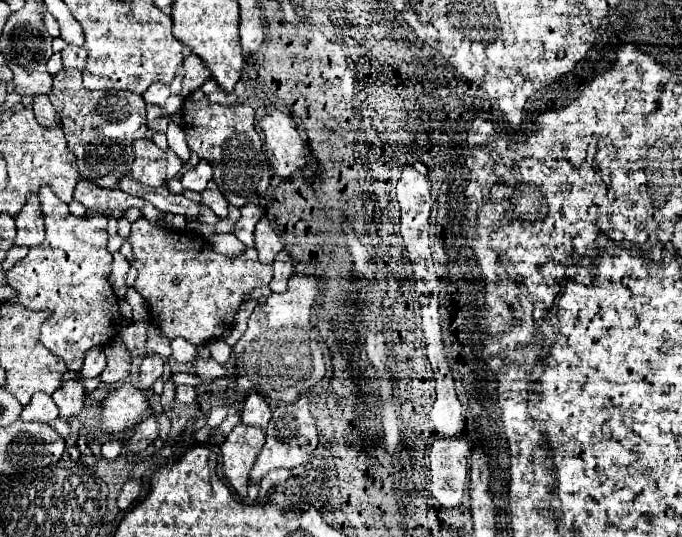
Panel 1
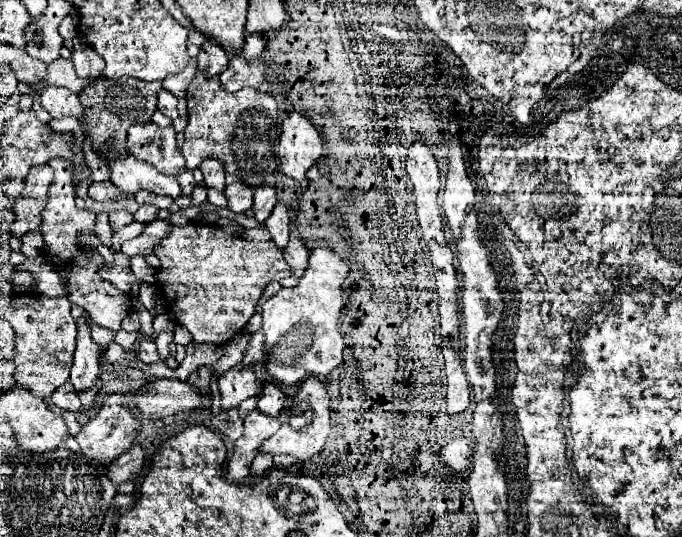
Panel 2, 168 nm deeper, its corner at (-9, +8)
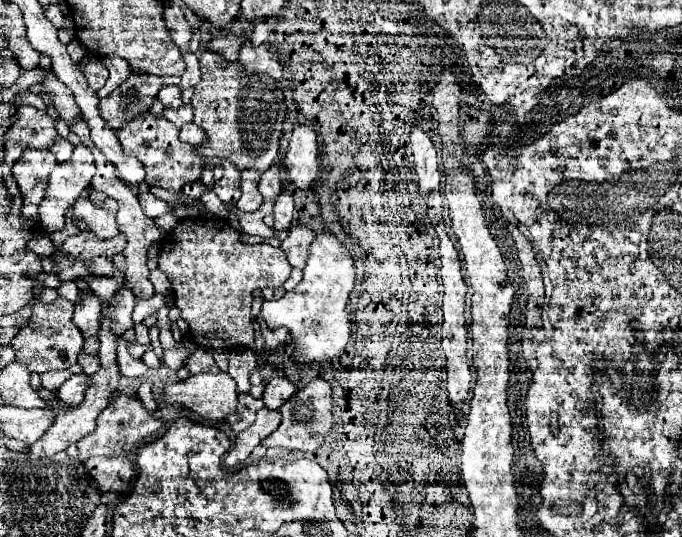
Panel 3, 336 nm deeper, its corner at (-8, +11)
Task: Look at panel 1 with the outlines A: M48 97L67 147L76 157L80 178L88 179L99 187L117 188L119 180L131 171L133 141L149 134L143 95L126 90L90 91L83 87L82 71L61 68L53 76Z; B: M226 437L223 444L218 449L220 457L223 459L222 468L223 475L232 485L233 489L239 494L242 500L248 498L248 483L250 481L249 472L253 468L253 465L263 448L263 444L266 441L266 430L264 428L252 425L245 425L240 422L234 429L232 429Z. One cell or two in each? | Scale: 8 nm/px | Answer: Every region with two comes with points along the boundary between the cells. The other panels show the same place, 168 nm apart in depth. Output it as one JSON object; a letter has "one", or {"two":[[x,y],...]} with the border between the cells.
{"A":"one","B":"one"}

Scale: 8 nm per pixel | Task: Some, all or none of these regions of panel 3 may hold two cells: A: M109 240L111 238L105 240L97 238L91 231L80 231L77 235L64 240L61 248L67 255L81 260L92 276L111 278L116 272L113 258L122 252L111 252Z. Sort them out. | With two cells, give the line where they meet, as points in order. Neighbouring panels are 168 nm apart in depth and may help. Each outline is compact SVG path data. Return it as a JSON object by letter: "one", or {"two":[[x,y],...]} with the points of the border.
{"A":"one"}

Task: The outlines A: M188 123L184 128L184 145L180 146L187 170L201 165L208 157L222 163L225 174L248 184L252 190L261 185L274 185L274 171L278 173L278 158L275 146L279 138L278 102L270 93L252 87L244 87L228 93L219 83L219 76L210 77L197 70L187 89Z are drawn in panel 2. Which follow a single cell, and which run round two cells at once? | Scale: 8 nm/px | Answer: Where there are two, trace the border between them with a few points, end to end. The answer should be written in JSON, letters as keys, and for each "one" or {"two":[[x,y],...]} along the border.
{"A":"one"}

